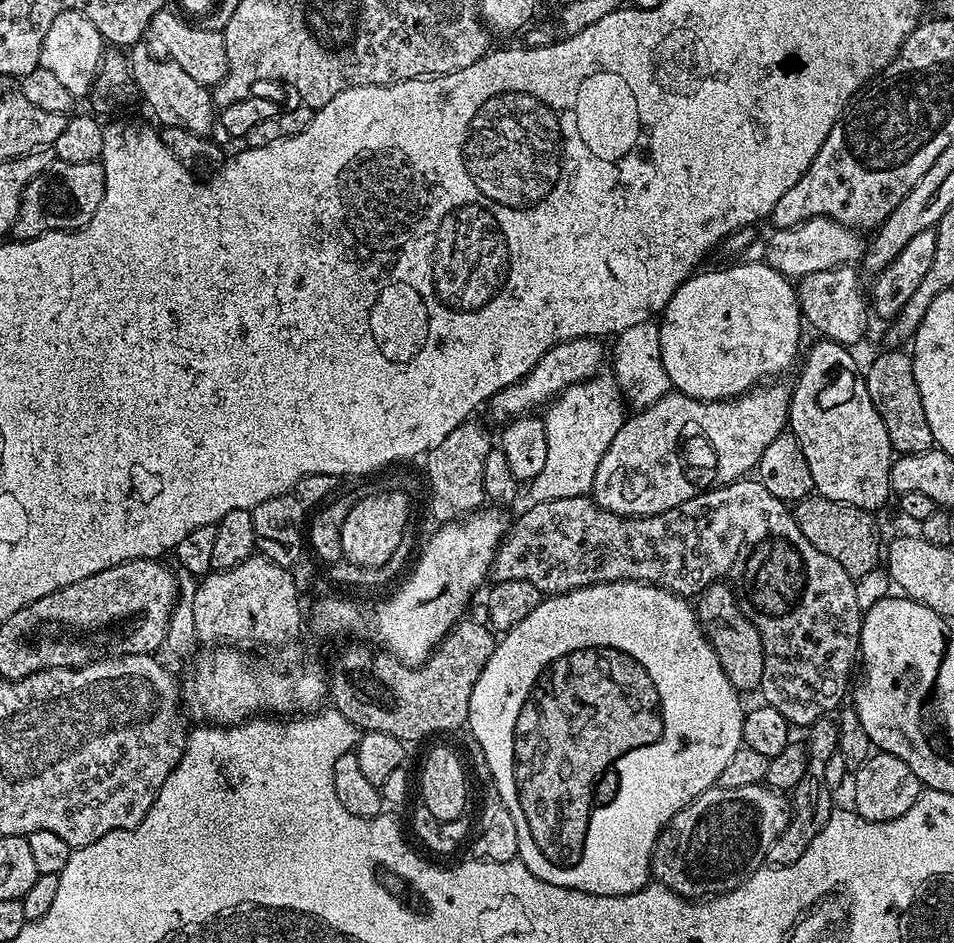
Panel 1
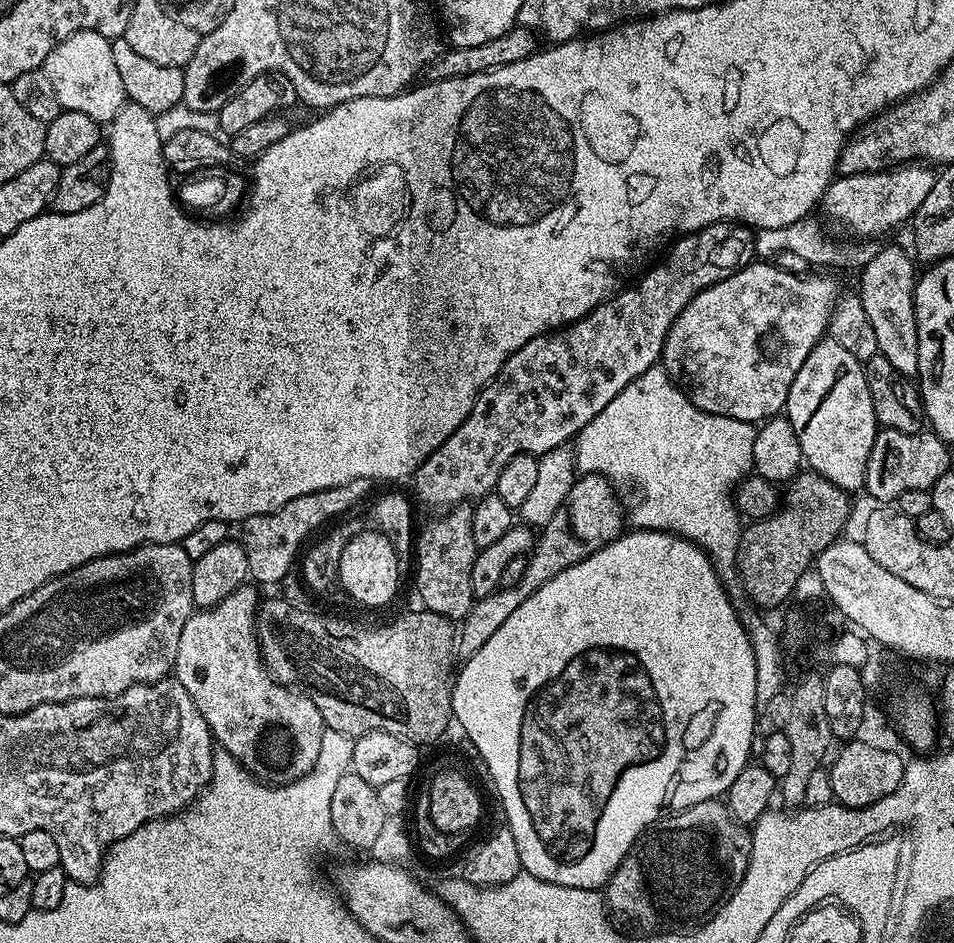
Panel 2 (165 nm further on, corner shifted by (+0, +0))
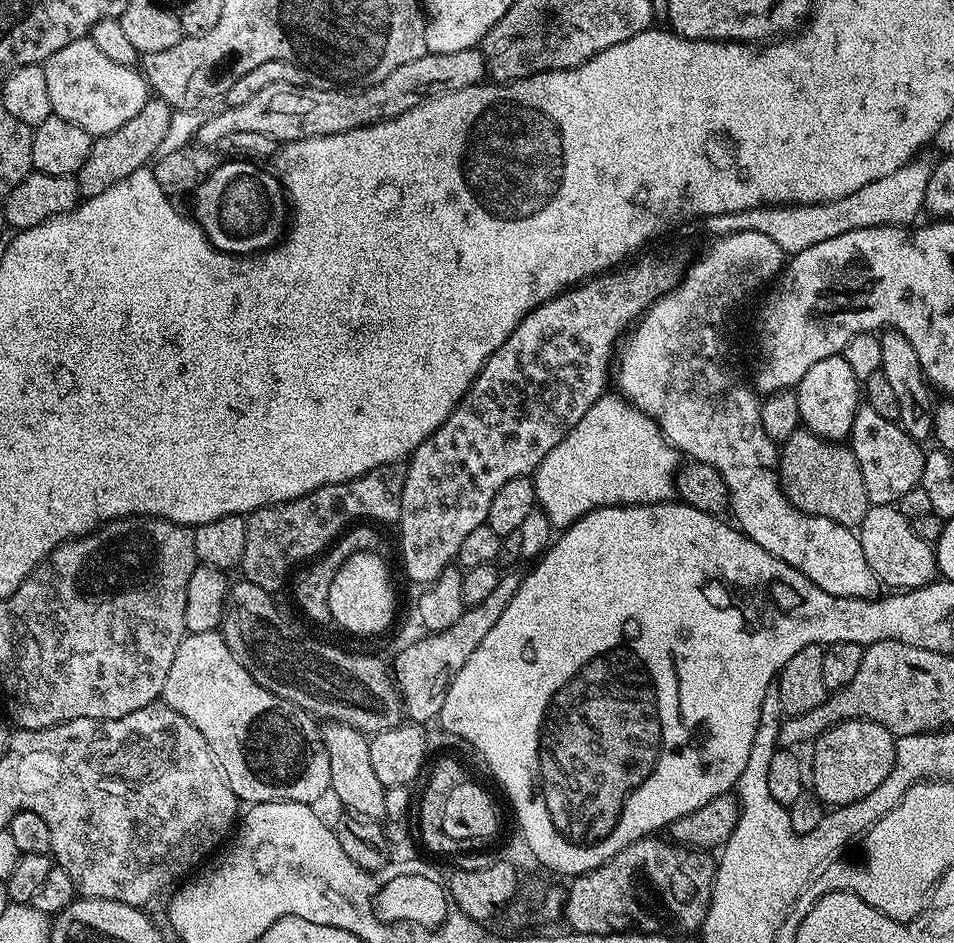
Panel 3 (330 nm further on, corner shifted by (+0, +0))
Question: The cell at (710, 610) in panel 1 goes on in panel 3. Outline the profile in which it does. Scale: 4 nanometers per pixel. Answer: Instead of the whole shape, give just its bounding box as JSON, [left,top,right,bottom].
[778,426,870,530]

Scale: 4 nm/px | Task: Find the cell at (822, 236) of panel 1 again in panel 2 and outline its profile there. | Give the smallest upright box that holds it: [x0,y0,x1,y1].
[822,163,937,236]

